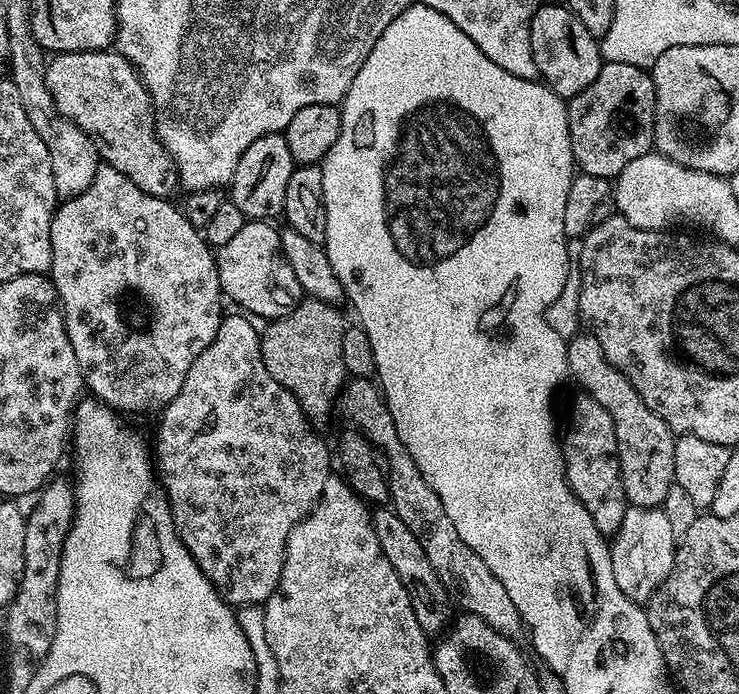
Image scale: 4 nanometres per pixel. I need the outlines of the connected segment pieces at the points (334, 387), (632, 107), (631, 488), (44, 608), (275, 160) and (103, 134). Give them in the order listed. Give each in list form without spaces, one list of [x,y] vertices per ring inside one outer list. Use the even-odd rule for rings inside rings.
[[[311,298],[301,299],[300,304],[290,314],[279,316],[276,320],[263,329],[260,338],[260,349],[262,350],[262,362],[266,362],[266,370],[290,394],[294,394],[296,401],[302,406],[302,410],[312,421],[313,425],[321,426],[331,418],[332,412],[337,411],[340,393],[344,391],[346,373],[342,362],[342,334],[346,327],[341,309],[335,304],[327,304],[321,300]]]
[[[626,62],[601,63],[598,78],[594,78],[594,82],[590,82],[590,86],[586,86],[586,90],[571,97],[567,101],[567,105],[572,159],[580,172],[615,178],[631,160],[653,151],[656,87],[649,69],[630,66]]]
[[[577,334],[567,341],[566,362],[568,376],[576,379],[581,393],[602,402],[614,418],[614,434],[618,438],[620,451],[620,477],[629,505],[634,508],[659,508],[663,505],[666,492],[674,483],[674,446],[676,436],[671,428],[638,398],[638,390],[630,386],[626,374],[622,374],[602,354],[598,338],[591,334]]]
[[[49,479],[35,497],[36,505],[27,513],[26,554],[22,566],[22,578],[14,598],[6,606],[4,616],[4,636],[23,648],[31,648],[36,658],[43,658],[50,650],[56,633],[54,601],[56,583],[60,569],[60,555],[64,549],[64,539],[72,525],[74,511],[74,488],[64,480]]]
[[[271,132],[258,138],[258,142],[250,142],[250,146],[246,146],[246,154],[238,158],[238,166],[232,175],[230,199],[234,206],[238,206],[248,220],[271,221],[272,216],[279,217],[284,210],[286,185],[290,182],[293,167],[290,150],[281,133]]]
[[[115,50],[61,52],[47,61],[44,81],[46,90],[50,90],[58,110],[91,138],[103,163],[118,170],[118,174],[126,174],[126,178],[130,178],[130,182],[134,182],[138,190],[151,196],[168,198],[173,195],[172,191],[177,191],[178,180],[174,175],[172,159],[168,157],[168,151],[160,145],[160,139],[156,137],[152,99],[141,82],[140,75],[124,56]]]

